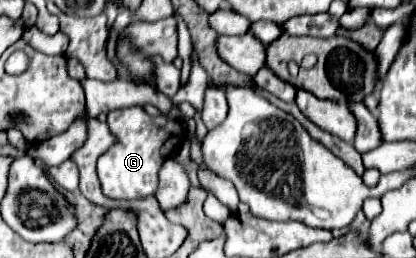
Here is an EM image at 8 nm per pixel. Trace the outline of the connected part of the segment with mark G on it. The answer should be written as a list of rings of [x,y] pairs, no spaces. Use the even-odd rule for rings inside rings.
[[[140,106],[116,109],[107,114],[114,145],[98,159],[100,189],[108,199],[144,199],[156,189],[156,171],[184,139],[184,127],[170,117],[150,117]]]

